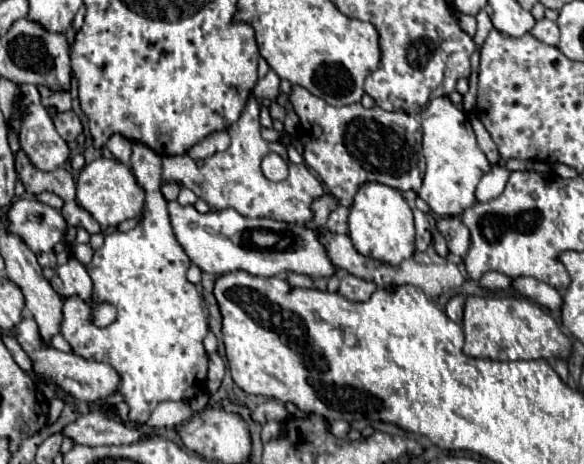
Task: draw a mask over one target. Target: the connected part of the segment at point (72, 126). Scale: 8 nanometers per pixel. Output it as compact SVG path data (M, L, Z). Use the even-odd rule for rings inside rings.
M74 111L58 113L58 115L52 119L56 130L68 143L75 141L78 135L83 132L82 123L80 123L80 119L78 119L78 115L76 115Z

